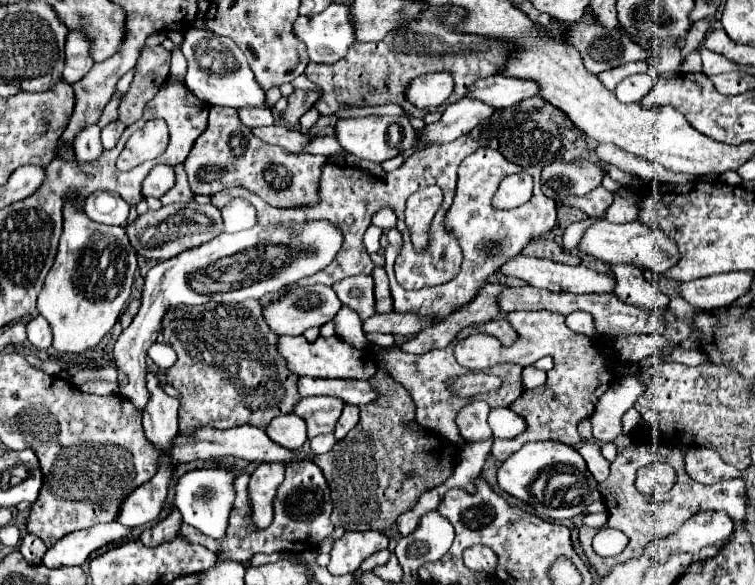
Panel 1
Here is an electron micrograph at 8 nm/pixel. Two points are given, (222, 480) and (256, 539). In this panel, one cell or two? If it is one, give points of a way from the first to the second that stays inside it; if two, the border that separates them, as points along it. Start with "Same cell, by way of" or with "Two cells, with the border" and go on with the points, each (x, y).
Two cells, with the border (209, 537), (215, 540), (224, 540), (228, 534), (229, 518), (233, 511), (234, 501), (236, 501), (235, 485), (237, 476)

